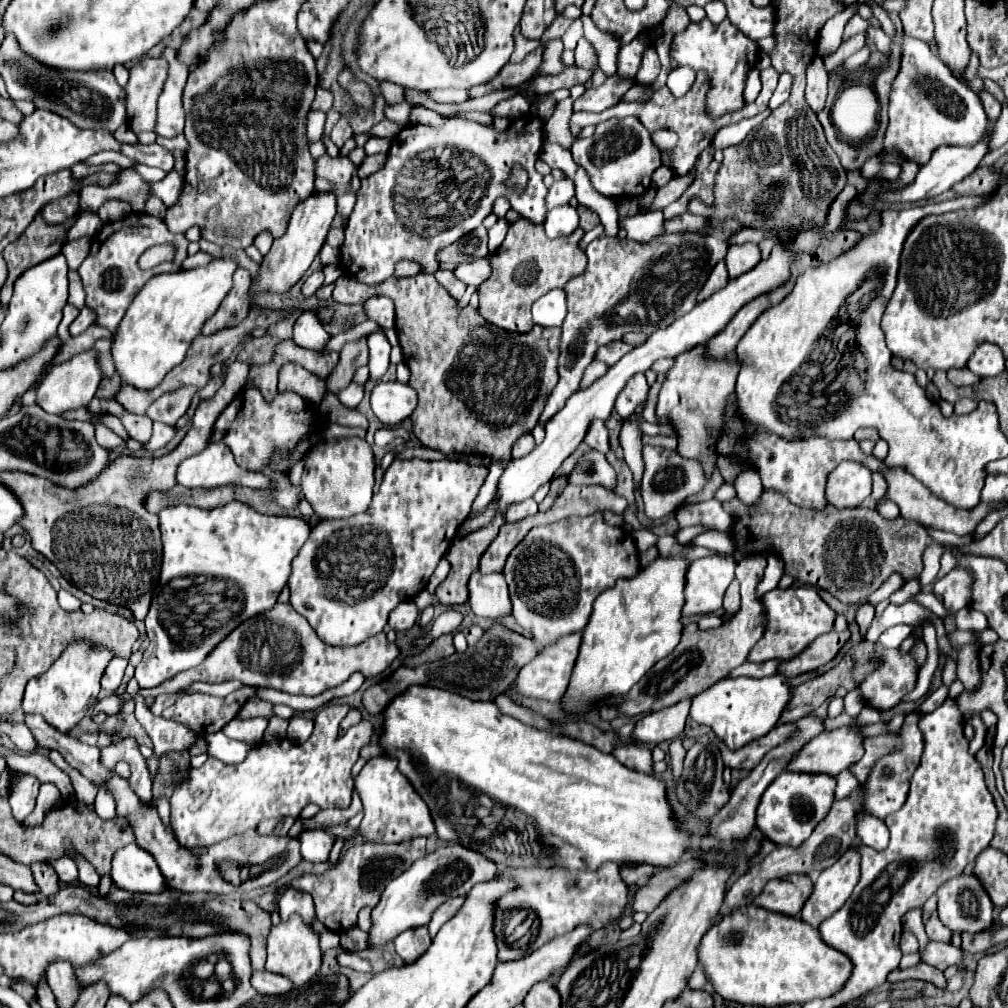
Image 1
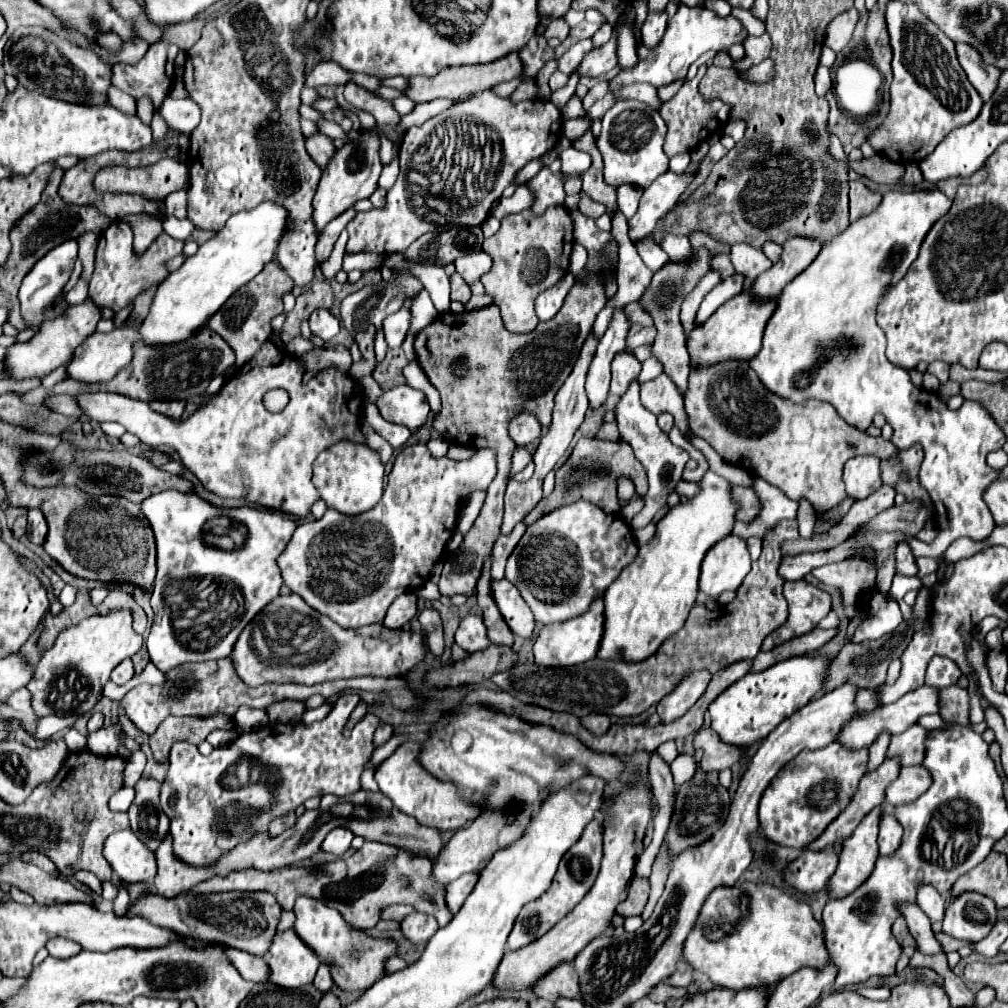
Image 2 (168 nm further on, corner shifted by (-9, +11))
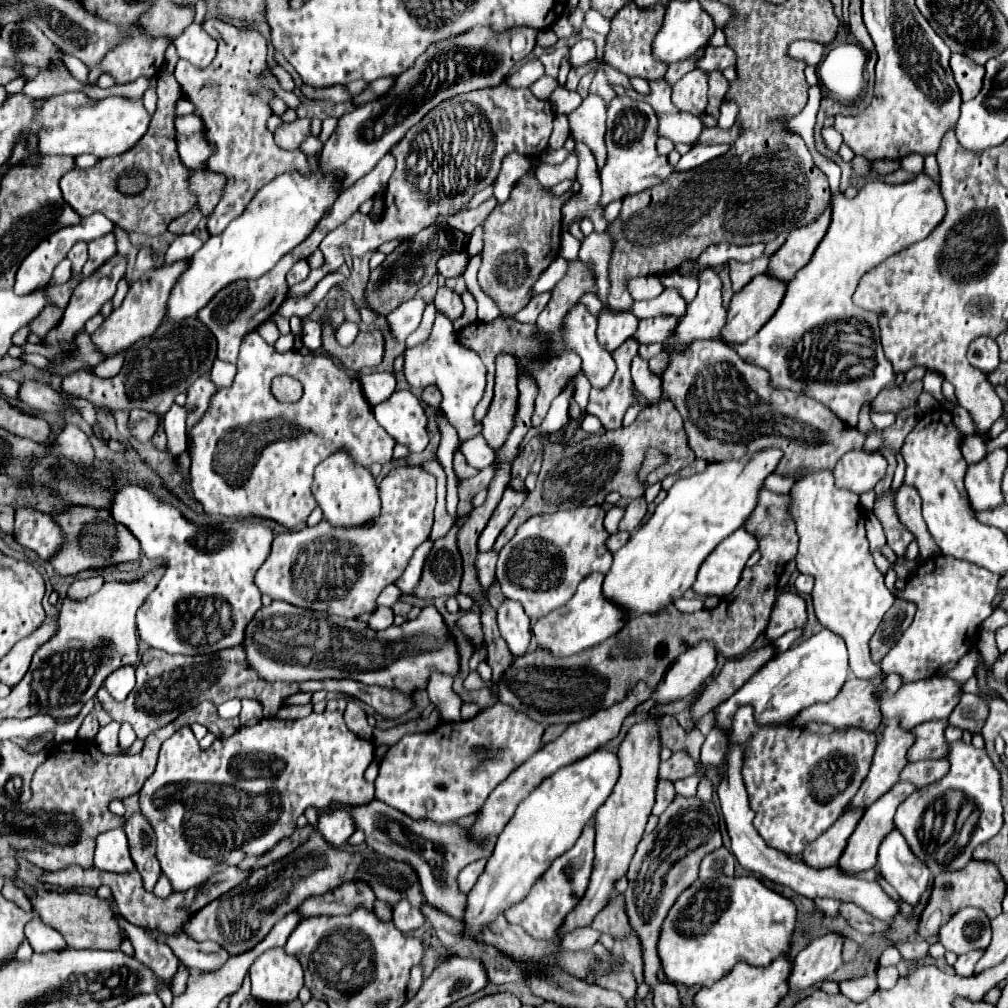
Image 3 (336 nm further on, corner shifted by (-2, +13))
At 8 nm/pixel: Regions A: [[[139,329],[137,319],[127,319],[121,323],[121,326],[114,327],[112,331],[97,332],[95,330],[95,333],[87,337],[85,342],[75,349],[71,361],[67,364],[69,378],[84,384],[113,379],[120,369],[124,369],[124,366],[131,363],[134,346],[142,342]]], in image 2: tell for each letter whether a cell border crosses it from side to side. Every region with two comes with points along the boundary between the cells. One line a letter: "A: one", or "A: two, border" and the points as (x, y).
A: one

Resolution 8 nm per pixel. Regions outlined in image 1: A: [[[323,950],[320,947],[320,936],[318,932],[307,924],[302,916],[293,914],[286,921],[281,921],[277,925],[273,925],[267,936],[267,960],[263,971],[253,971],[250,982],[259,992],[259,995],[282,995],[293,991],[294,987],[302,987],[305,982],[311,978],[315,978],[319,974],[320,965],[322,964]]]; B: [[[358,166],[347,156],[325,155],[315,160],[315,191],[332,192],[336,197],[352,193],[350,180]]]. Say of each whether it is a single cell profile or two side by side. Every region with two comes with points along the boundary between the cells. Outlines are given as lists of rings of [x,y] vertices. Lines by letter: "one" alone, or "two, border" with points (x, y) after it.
A: two, border (265, 969), (275, 974), (284, 975), (294, 986)
B: one

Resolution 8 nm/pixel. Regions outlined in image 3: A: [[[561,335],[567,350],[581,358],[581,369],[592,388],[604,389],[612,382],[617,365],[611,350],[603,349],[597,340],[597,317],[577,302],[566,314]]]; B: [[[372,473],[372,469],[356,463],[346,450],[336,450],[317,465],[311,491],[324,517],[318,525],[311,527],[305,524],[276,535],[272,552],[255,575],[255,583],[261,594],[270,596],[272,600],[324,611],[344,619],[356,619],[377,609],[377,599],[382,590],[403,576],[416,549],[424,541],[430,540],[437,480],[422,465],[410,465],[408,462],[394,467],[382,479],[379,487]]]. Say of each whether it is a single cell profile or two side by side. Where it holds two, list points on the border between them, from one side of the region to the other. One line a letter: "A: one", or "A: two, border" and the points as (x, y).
A: one
B: two, border (379, 487), (379, 511), (366, 522), (336, 526), (323, 518)

